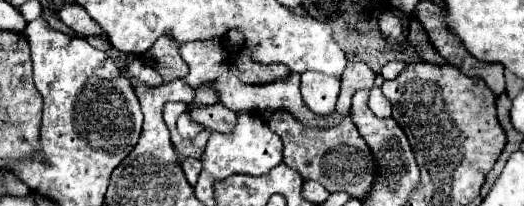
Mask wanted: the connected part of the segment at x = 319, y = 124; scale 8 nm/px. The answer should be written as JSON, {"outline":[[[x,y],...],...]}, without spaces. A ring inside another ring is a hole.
{"outline":[[[225,72],[217,80],[213,80],[213,86],[215,86],[217,94],[219,94],[221,104],[225,104],[227,108],[231,108],[235,112],[255,112],[255,114],[259,114],[259,112],[263,112],[267,108],[271,108],[271,110],[287,110],[301,124],[307,124],[309,128],[333,128],[343,118],[339,112],[331,112],[329,116],[317,116],[305,106],[303,98],[299,94],[299,74],[289,74],[287,78],[269,82],[269,84],[263,84],[263,86],[253,86],[253,84],[243,84],[237,76],[233,76],[231,72]]]}

